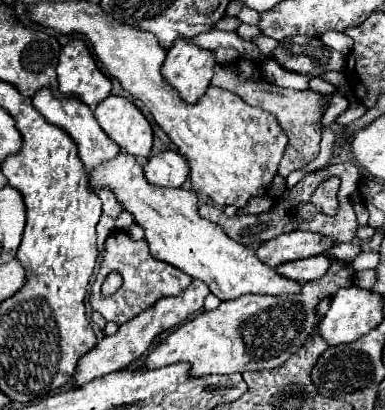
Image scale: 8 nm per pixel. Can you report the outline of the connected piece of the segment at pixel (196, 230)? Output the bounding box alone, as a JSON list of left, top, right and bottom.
[91,153,301,301]

